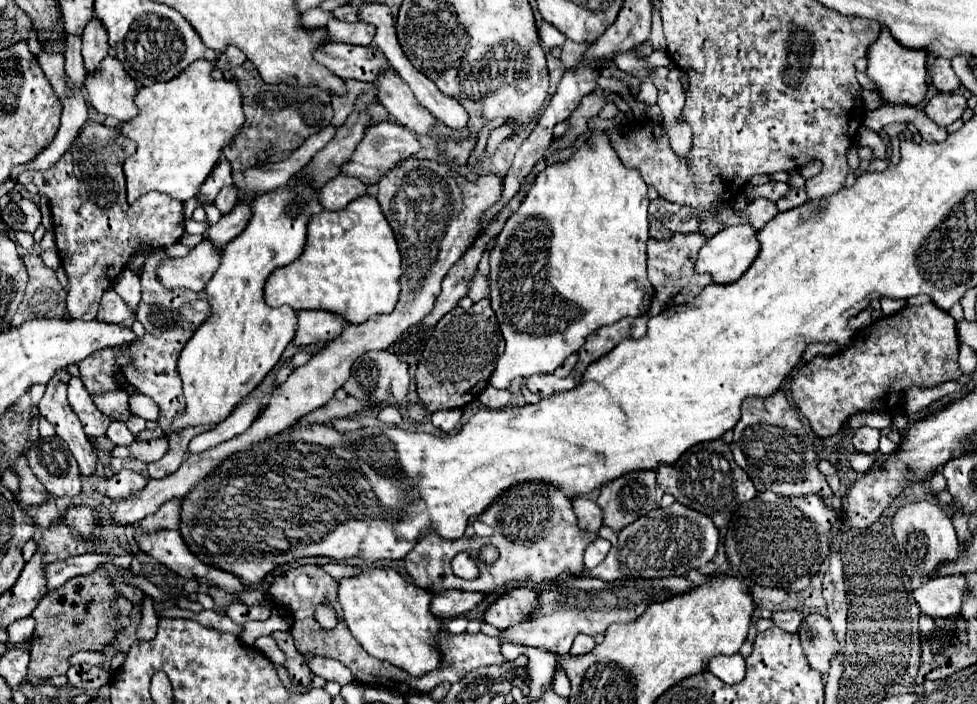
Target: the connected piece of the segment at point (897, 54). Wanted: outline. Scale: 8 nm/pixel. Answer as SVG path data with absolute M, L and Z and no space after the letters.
M887 28L881 30L877 42L869 48L867 54L867 76L877 86L877 92L881 94L883 102L887 104L907 104L917 106L923 102L927 92L927 70L925 70L925 58L927 54L923 50L907 50L901 44L893 40Z

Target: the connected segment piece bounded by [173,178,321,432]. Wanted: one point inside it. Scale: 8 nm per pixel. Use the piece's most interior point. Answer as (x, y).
(239, 344)

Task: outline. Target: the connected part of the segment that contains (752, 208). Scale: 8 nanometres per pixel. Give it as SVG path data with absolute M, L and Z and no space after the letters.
M758 198L751 202L745 210L735 211L727 210L721 212L721 220L725 222L725 226L738 224L751 224L755 230L761 230L767 222L777 216L779 212L776 203L767 198Z

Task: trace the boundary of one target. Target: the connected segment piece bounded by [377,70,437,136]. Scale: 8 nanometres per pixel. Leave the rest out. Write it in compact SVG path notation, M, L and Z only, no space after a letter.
M383 70L377 80L377 86L379 86L377 98L399 124L413 130L419 136L429 134L437 126L437 118L433 118L429 110L417 104L413 92L401 80L401 76L397 76L397 72Z

